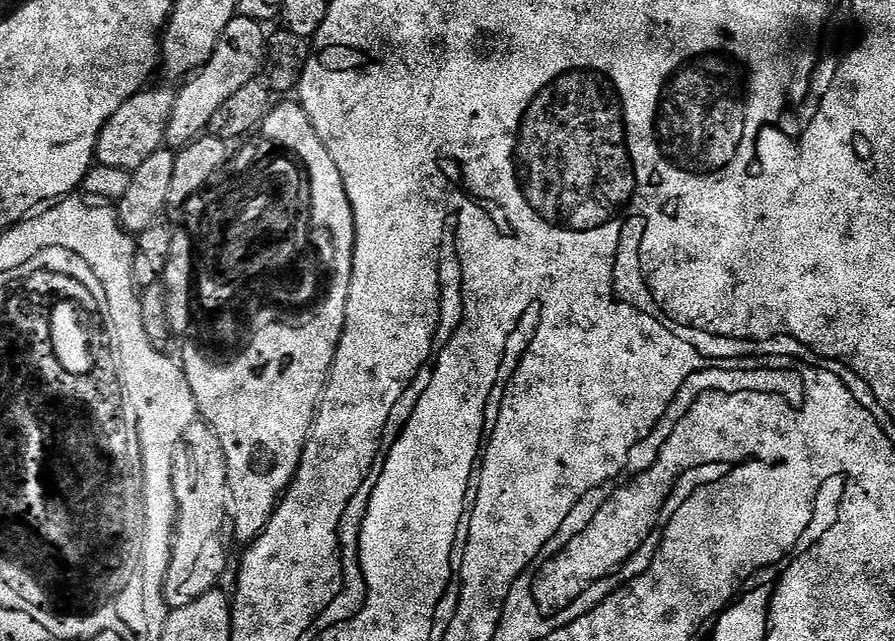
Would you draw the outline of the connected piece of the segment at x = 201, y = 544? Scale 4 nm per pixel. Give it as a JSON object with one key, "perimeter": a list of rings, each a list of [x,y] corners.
{"perimeter":[[[197,422],[186,430],[184,442],[176,453],[173,466],[173,488],[177,499],[179,520],[176,522],[175,541],[172,546],[173,558],[164,586],[164,598],[169,609],[175,610],[182,606],[190,606],[190,602],[198,602],[208,592],[217,587],[220,575],[224,572],[228,560],[224,557],[224,527],[230,524],[232,508],[232,491],[228,485],[227,456],[222,448],[218,434],[207,422]]]}

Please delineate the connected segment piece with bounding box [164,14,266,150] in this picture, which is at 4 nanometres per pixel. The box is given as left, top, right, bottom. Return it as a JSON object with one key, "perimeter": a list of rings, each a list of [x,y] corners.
{"perimeter":[[[236,15],[222,30],[222,38],[218,38],[218,46],[212,52],[210,62],[204,65],[187,81],[184,93],[179,93],[176,106],[172,109],[172,120],[164,135],[167,147],[173,150],[185,148],[199,136],[205,135],[212,127],[214,114],[228,101],[246,82],[257,79],[261,75],[266,59],[265,25],[258,20]]]}

